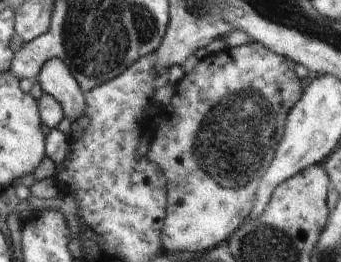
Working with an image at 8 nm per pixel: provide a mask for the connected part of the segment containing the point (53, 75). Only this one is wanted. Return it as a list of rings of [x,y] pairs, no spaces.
[[[61,59],[45,61],[36,81],[45,94],[51,95],[61,105],[64,118],[74,122],[84,114],[84,93]]]

